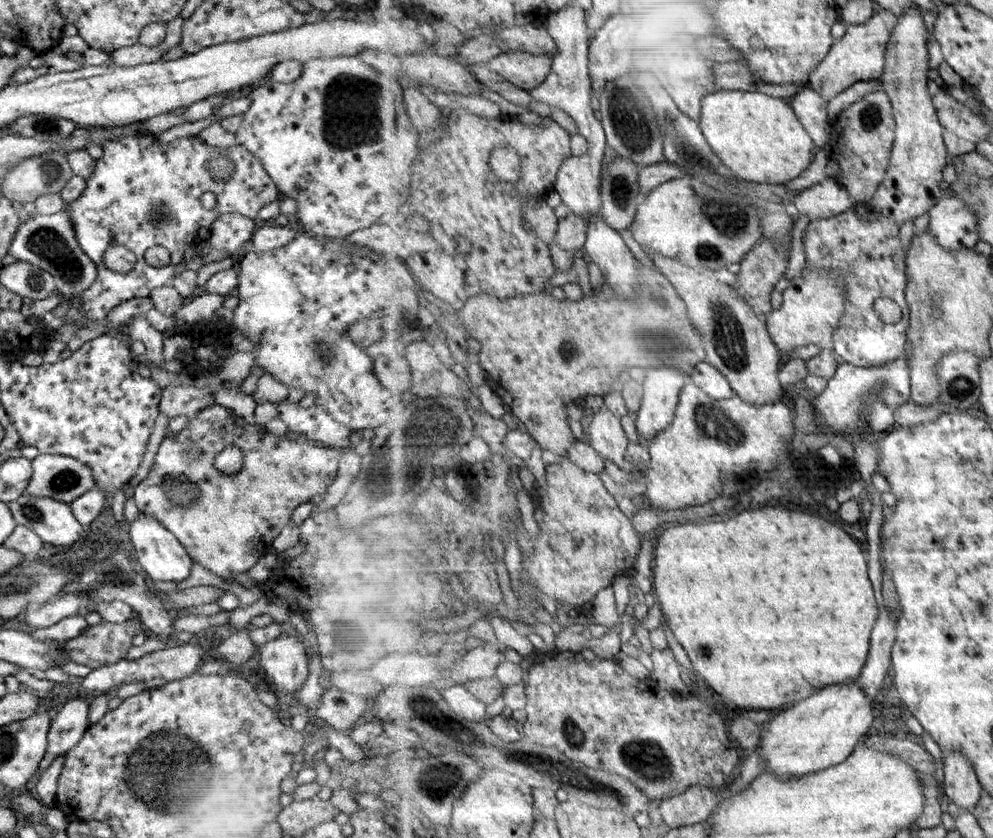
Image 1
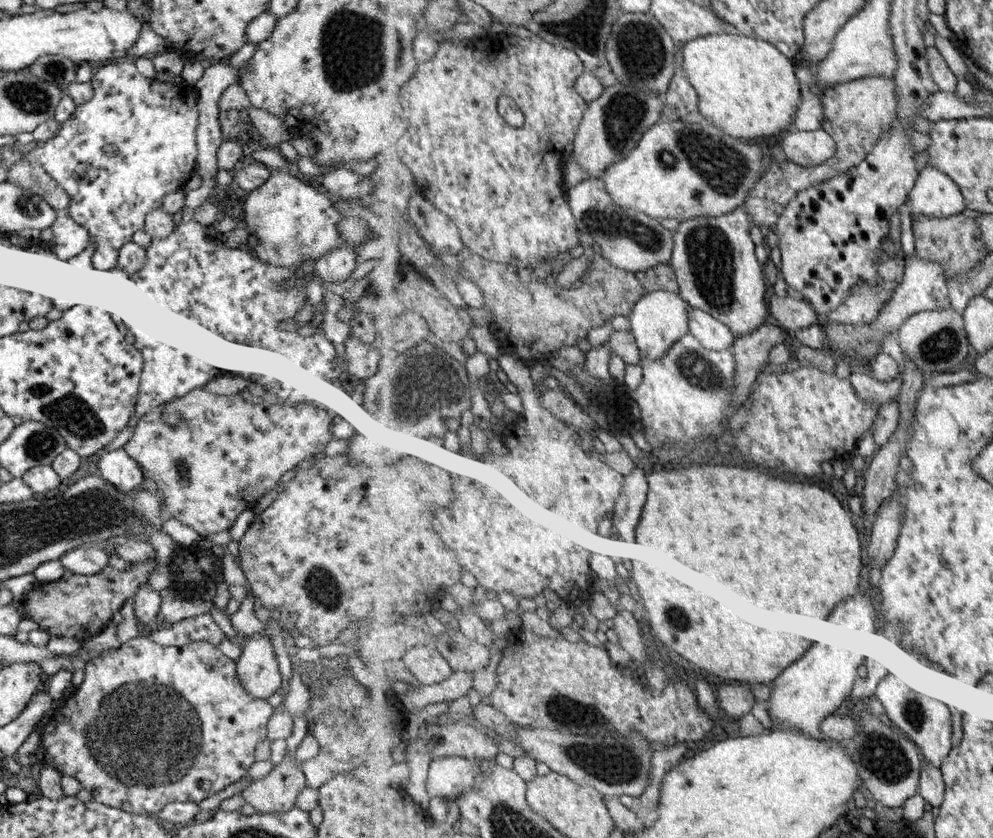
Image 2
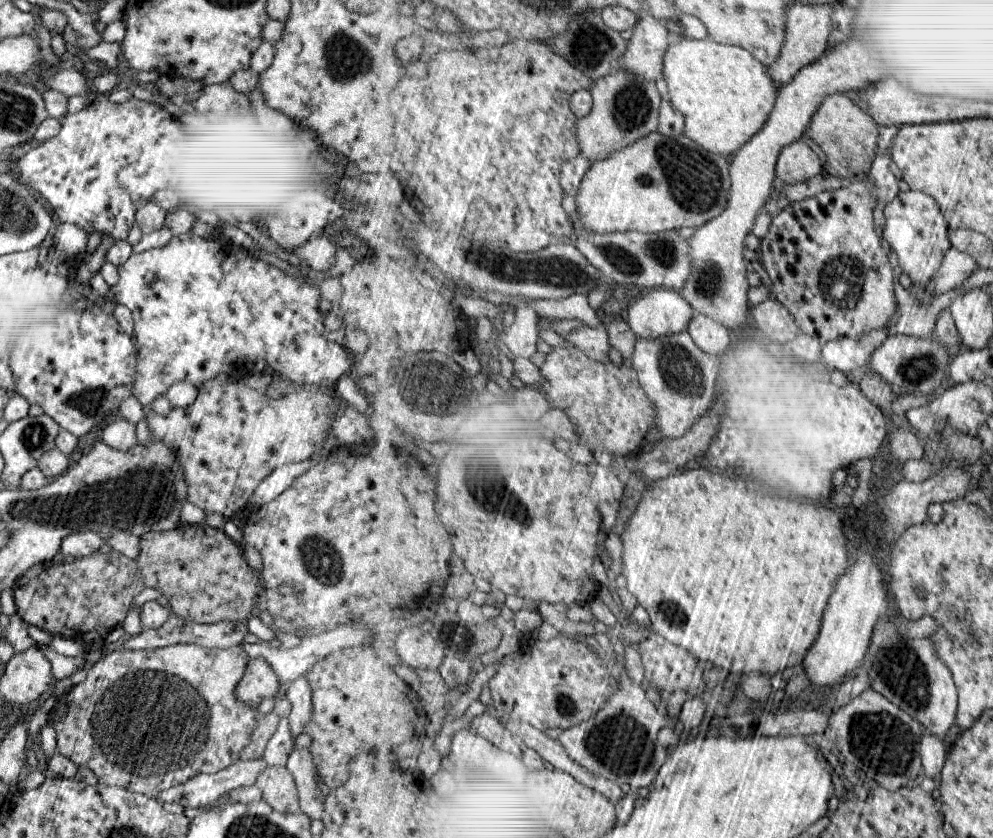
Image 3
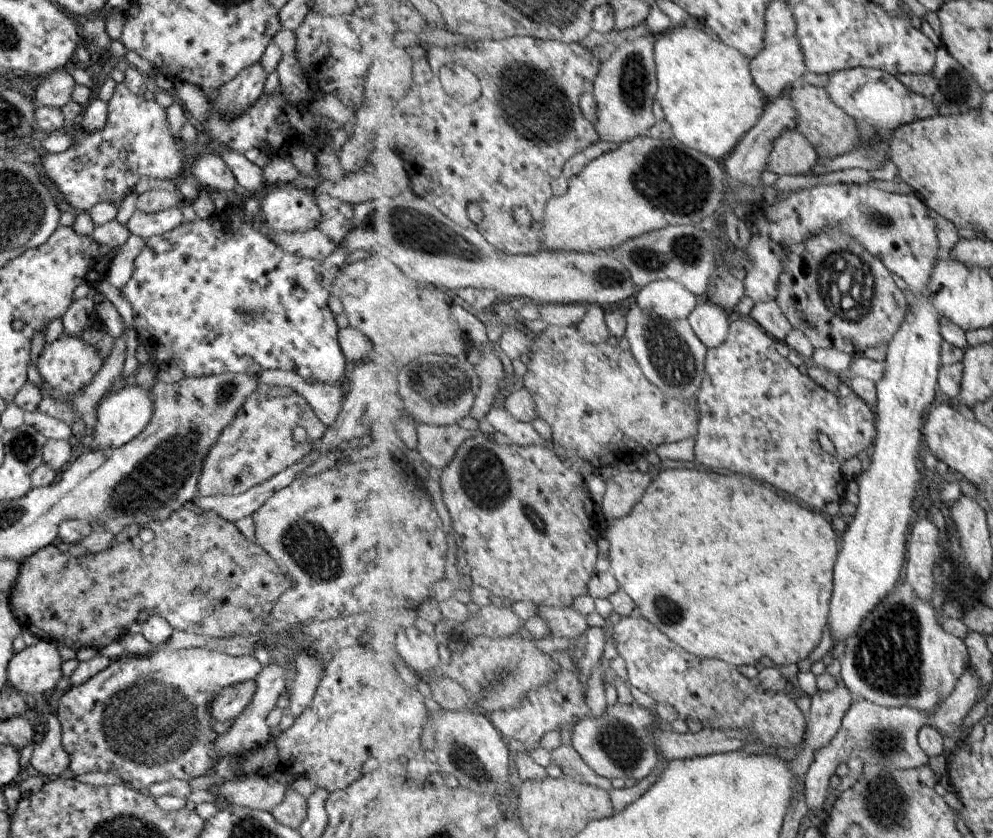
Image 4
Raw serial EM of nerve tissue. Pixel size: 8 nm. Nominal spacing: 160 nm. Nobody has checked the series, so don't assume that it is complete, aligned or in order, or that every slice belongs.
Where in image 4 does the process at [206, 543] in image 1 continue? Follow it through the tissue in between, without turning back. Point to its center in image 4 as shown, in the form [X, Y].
[258, 443]

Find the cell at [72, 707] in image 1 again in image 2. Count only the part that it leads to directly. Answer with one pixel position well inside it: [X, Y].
[8, 740]

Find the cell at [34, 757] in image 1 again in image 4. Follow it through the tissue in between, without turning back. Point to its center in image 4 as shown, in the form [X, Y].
[35, 670]

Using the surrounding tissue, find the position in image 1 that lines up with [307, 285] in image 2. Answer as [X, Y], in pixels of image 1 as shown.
[313, 340]

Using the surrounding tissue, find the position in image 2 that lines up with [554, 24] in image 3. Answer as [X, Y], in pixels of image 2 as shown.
[562, 6]

